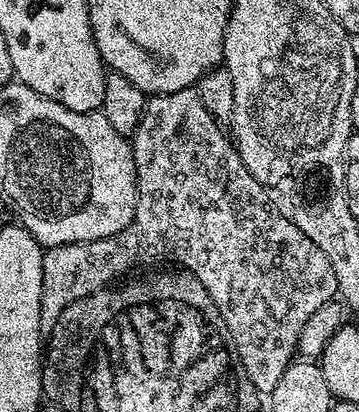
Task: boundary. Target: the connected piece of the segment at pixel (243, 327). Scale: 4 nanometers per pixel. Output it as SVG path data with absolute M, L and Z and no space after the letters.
M191 88L180 92L149 95L140 124L134 129L132 145L134 147L134 173L138 175L138 207L134 213L134 219L128 224L128 228L124 228L111 238L101 238L91 242L69 242L63 246L49 247L43 253L42 295L40 296L40 308L42 309L40 328L43 335L49 336L58 328L58 321L62 318L64 308L68 308L84 296L96 293L97 290L107 289L115 280L121 279L118 277L125 270L130 270L137 264L138 257L158 258L163 254L170 261L167 263L177 264L181 269L196 275L200 284L204 284L204 288L208 292L208 296L212 296L220 316L224 316L224 324L232 336L234 350L238 353L238 359L248 376L248 380L252 380L254 389L259 395L270 395L272 388L276 388L280 376L284 376L284 368L288 368L291 362L295 361L300 332L303 331L304 324L308 324L312 312L316 312L316 308L330 306L333 303L333 298L336 298L338 294L336 276L332 272L332 264L328 260L328 256L324 256L324 252L320 252L320 248L316 248L316 244L312 244L312 240L308 240L308 236L304 236L304 232L300 232L300 228L296 228L296 224L292 224L292 220L288 220L283 214L278 213L271 203L266 187L259 184L256 176L252 176L252 172L248 172L244 160L238 154L238 147L228 137L227 131L214 119L212 112L208 112L208 108L204 108L197 89Z

